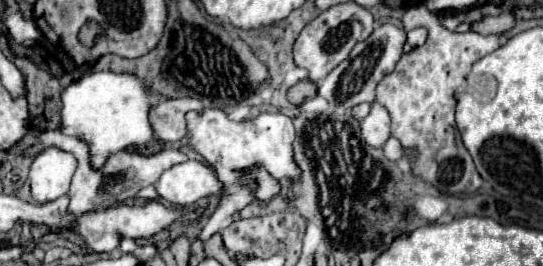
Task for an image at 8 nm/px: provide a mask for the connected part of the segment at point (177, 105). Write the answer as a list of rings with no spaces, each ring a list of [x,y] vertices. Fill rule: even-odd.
[[[179,97],[179,99],[163,99],[149,111],[149,123],[157,139],[161,141],[179,141],[185,137],[185,113],[189,109],[203,109],[199,99]]]

